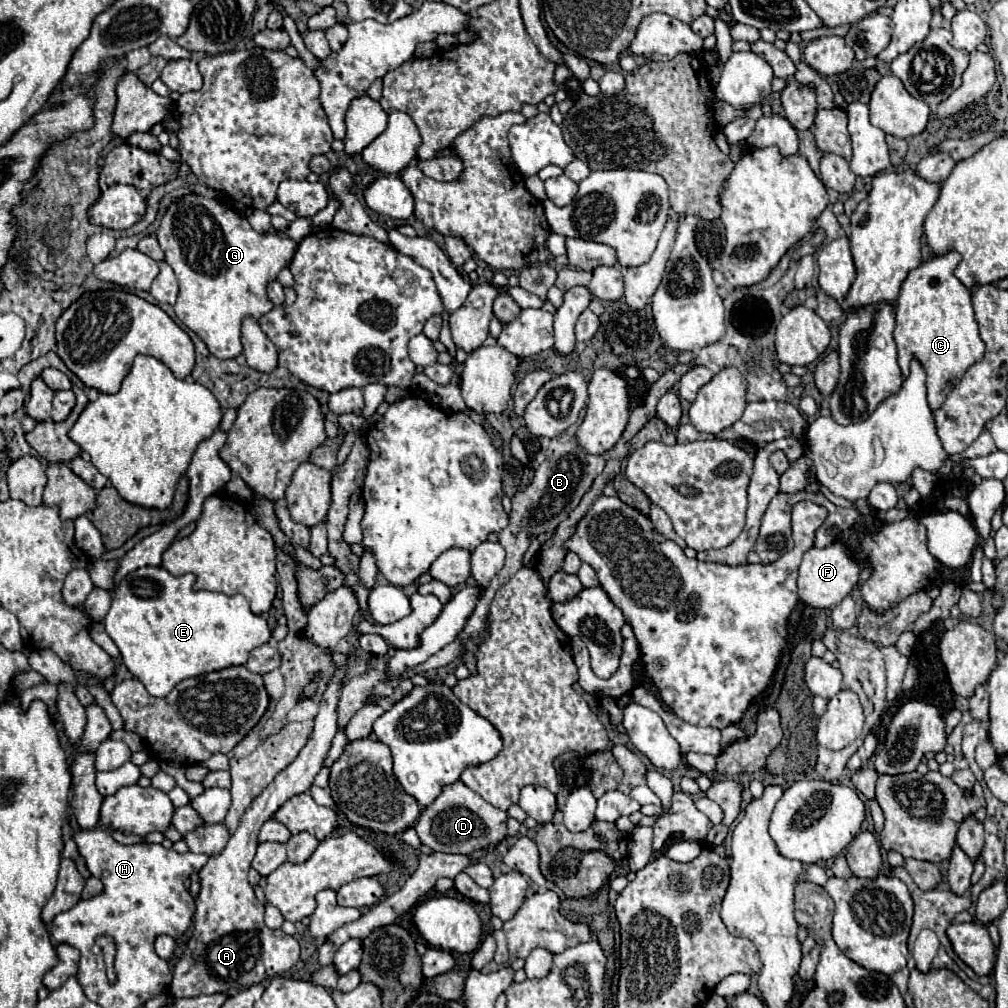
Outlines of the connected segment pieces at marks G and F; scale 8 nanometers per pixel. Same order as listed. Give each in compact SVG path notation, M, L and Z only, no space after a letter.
M185 195L173 201L161 217L159 237L165 261L179 279L179 295L173 305L177 319L195 331L215 357L237 357L243 351L243 319L257 315L257 307L263 307L263 315L273 309L265 293L267 283L291 263L297 243L279 233L257 233L243 215L203 195Z
M837 541L825 549L813 547L803 555L803 563L799 567L799 581L797 581L799 599L811 607L829 609L839 605L843 597L847 597L853 591L857 581L859 581L859 563L843 543Z

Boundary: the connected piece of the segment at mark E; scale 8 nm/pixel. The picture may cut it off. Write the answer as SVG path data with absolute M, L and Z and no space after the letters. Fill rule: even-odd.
M139 567L115 587L111 609L103 619L109 637L121 651L123 663L153 697L169 695L169 691L187 677L205 675L233 665L245 665L249 653L271 639L267 621L251 613L249 601L243 595L227 597L211 591L193 591L193 583L193 573L175 577L163 567Z

